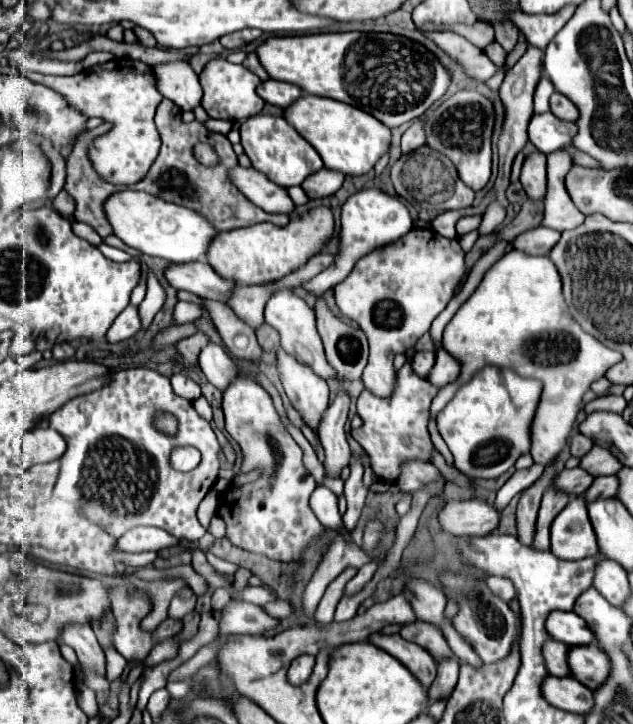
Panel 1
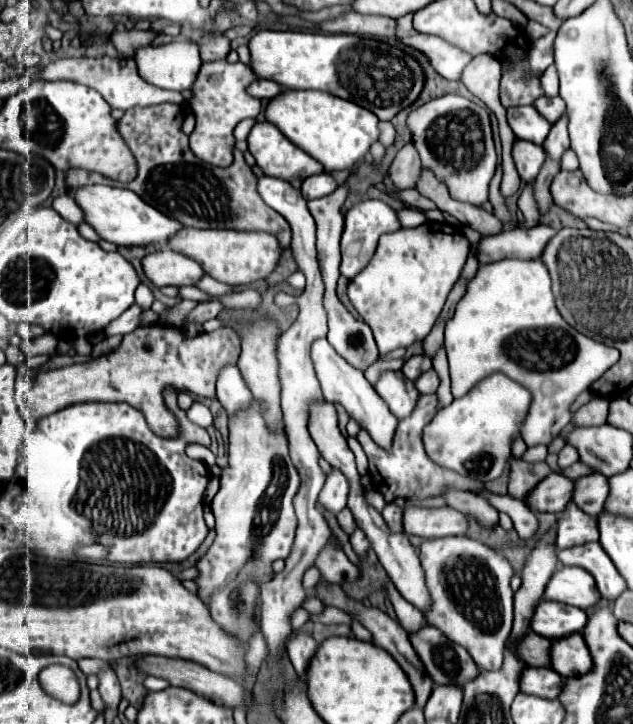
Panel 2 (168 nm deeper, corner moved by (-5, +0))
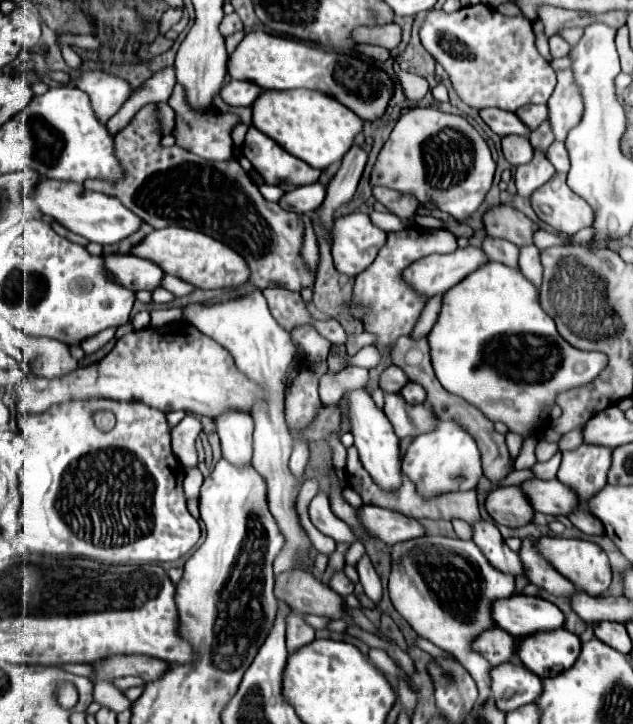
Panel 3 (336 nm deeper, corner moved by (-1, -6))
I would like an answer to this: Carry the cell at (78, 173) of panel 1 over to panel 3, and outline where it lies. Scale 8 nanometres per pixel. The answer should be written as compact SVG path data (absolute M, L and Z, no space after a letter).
M147 103L141 107L135 117L129 121L125 129L121 129L115 135L117 143L117 157L129 165L129 177L121 181L121 185L105 183L105 181L85 181L85 187L91 191L101 191L105 195L117 195L127 209L137 213L145 223L153 225L155 229L165 227L185 227L199 233L205 233L231 249L235 249L239 255L245 257L251 269L251 283L259 289L265 287L285 287L291 291L301 291L303 287L313 287L313 277L305 273L305 265L301 265L299 247L301 247L301 221L297 221L295 213L289 213L281 209L279 205L273 205L265 201L257 189L257 185L251 181L251 177L243 171L237 159L229 159L219 163L219 169L215 169L213 163L181 149L179 145L163 147L161 145L161 121L159 121L159 109L157 103Z

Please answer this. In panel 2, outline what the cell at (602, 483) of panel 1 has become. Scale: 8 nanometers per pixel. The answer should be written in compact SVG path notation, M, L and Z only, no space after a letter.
M599 473L583 475L583 477L575 479L573 503L577 503L577 507L581 507L581 511L585 511L587 515L597 517L603 511L607 493L609 493L607 477L599 475Z

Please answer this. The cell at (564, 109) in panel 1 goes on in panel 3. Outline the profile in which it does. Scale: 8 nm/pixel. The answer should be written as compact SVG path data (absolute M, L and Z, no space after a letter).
M525 105L515 113L521 117L521 121L525 121L525 125L529 125L531 131L535 131L547 119L547 105Z

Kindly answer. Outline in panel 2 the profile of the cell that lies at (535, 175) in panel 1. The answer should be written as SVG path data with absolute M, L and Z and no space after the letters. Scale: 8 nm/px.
M515 139L513 143L513 159L517 165L517 171L521 175L521 179L533 181L545 161L545 151L543 147L537 147L535 143L523 141L523 139Z

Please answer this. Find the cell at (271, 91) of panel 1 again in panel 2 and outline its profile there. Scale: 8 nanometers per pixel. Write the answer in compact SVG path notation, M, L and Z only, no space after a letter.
M255 79L249 87L247 87L247 93L257 97L257 99L271 99L275 95L281 93L281 85L277 85L275 81L269 81L269 79Z

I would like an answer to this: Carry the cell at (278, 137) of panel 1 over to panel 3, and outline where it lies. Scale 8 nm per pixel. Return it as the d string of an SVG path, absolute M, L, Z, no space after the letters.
M253 125L247 131L243 155L269 185L309 185L317 181L321 173L319 169L313 169L305 161L287 153L281 145L277 145L271 137L261 133Z

